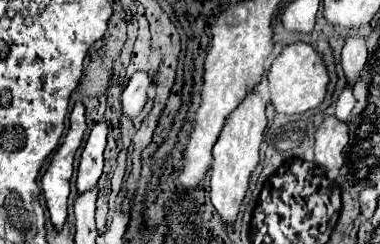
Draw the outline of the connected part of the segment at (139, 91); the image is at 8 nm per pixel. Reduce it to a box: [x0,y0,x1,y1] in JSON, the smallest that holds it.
[121,71,151,119]

